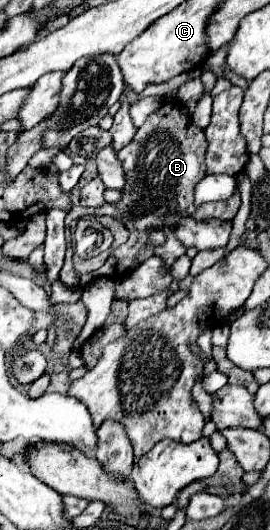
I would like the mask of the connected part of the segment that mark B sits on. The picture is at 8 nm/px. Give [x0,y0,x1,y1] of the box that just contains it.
[88,99,241,269]

